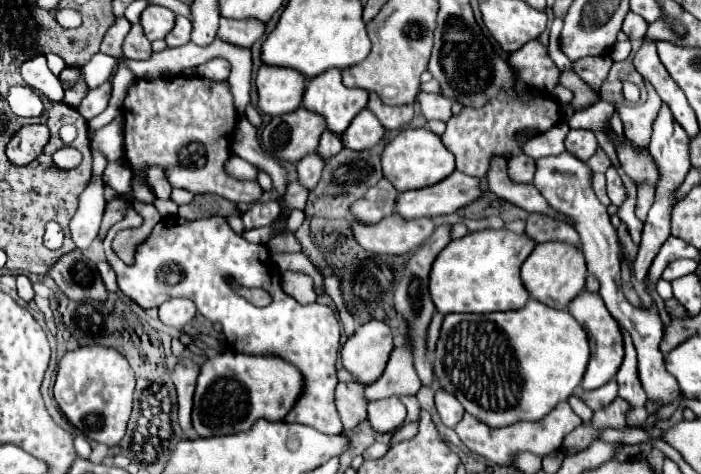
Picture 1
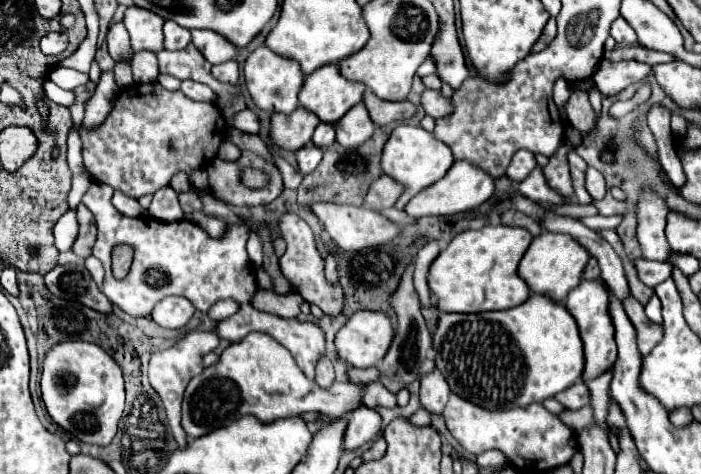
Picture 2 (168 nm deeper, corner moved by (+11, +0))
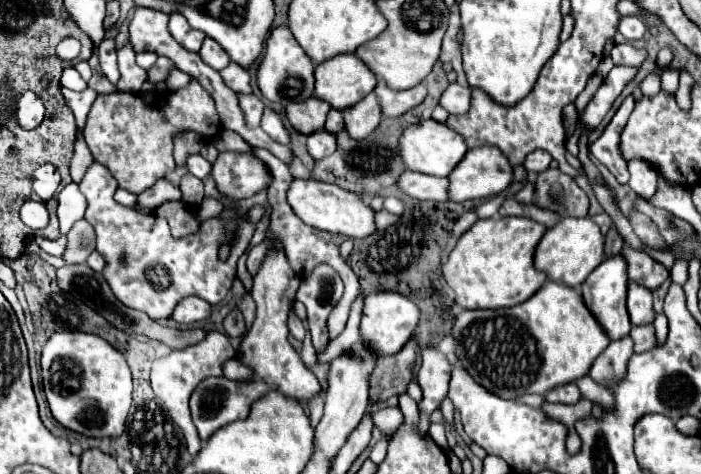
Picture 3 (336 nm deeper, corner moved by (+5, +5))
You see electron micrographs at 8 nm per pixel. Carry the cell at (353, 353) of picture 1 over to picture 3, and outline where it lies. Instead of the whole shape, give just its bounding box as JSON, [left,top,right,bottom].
[359,292,419,356]

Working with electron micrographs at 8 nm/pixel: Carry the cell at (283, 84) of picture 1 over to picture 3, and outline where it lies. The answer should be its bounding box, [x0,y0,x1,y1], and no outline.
[257,26,315,106]

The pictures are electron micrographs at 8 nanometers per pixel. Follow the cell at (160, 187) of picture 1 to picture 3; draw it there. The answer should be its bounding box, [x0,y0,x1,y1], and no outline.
[157,200,199,238]

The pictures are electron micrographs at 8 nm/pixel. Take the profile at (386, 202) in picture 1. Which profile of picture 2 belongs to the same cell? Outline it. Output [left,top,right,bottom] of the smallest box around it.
[365,175,405,211]

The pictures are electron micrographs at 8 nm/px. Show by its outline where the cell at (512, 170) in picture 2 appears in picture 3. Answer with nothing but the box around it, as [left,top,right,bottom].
[523,150,553,174]

